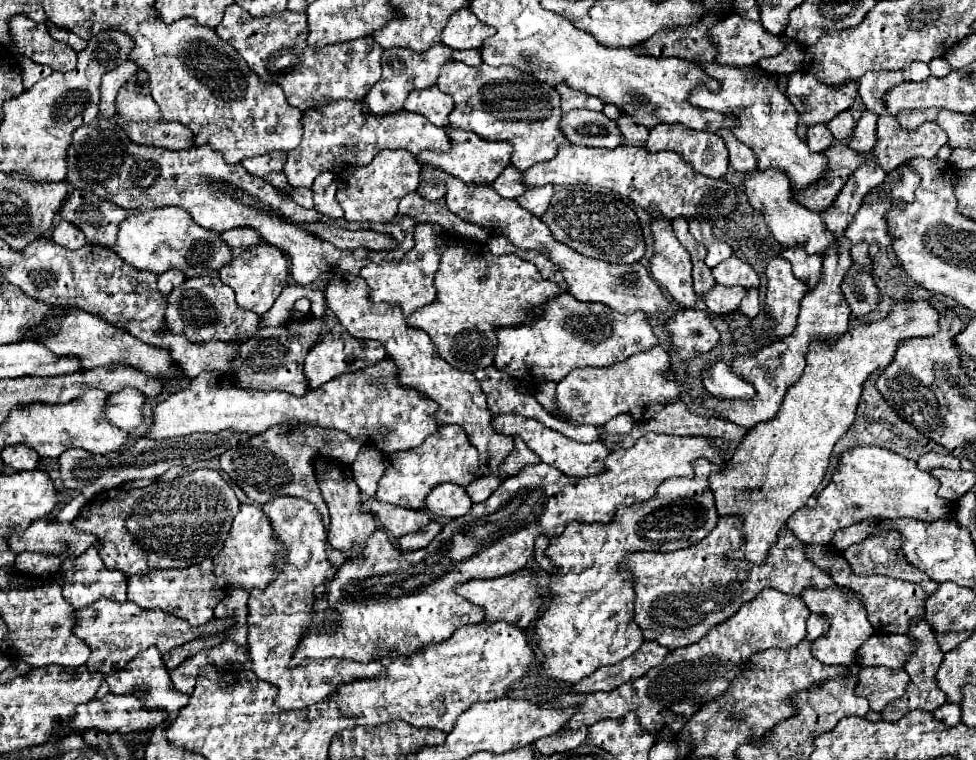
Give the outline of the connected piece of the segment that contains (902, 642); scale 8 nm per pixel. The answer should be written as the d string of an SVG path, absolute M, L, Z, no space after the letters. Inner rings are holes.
M871 635L857 653L863 667L883 665L889 669L903 669L905 659L913 653L915 643L907 635Z

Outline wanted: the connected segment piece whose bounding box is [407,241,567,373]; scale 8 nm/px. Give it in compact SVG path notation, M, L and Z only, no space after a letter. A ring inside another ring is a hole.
M459 241L447 247L441 255L439 271L435 273L435 287L437 287L437 299L417 309L417 313L407 317L407 323L411 327L427 331L427 335L433 339L439 355L455 369L459 371L477 371L481 367L493 365L495 351L497 351L497 329L501 327L517 327L521 323L535 321L535 311L541 309L549 299L567 293L563 287L559 287L553 281L547 281L539 275L537 267L529 261L519 259L517 255L493 255L483 243L477 241Z

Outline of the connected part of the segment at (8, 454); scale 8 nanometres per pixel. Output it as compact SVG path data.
M13 445L13 447L5 447L1 451L1 459L3 459L5 467L9 467L13 471L25 471L25 469L35 469L39 455L25 445Z

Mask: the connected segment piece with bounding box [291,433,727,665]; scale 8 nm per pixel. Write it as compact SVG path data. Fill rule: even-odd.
M647 433L641 439L637 439L637 443L631 449L611 453L605 459L607 471L599 475L577 479L577 477L565 477L565 473L545 463L527 465L527 469L521 469L521 473L507 477L489 499L485 499L483 503L475 503L465 517L453 519L447 525L443 525L441 533L423 549L401 553L397 547L393 547L383 529L375 529L373 535L367 539L361 557L353 557L351 561L343 563L335 573L333 581L317 589L315 611L319 611L321 619L329 619L331 611L337 609L337 629L331 633L309 631L301 639L301 645L297 647L291 665L299 665L305 659L327 659L327 657L345 657L367 663L373 657L385 653L397 653L409 657L429 645L449 639L453 631L463 625L481 623L485 619L485 611L479 605L473 605L465 597L457 595L455 587L477 577L489 579L523 569L527 563L535 561L533 549L535 549L535 539L539 535L547 535L549 539L557 537L563 533L567 523L573 521L609 523L613 521L617 507L647 501L649 497L653 497L661 481L667 481L671 477L693 477L693 461L699 457L705 457L707 461L713 461L719 467L727 465L723 447L719 447L711 437L673 437L663 433Z

